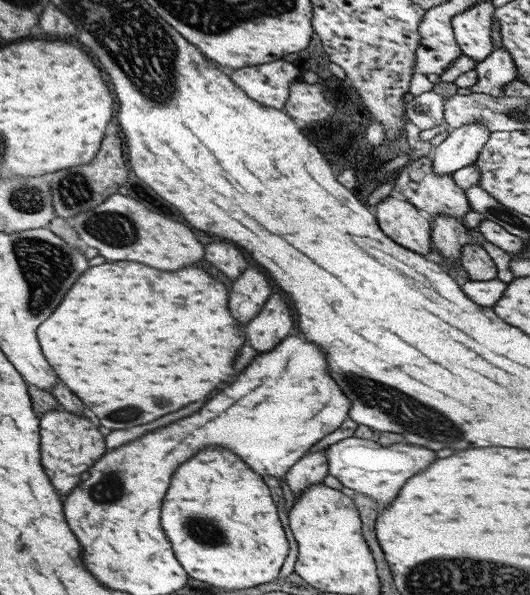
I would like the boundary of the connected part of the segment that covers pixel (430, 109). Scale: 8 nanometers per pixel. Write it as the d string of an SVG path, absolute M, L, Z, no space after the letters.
M428 90L405 103L405 115L420 131L433 129L433 127L438 127L444 121L442 105L441 95L433 90Z

